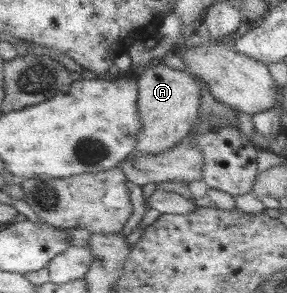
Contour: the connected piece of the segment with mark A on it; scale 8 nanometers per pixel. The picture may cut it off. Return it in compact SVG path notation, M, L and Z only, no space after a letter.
M155 61L137 80L140 89L139 109L143 119L143 130L137 138L138 151L158 154L181 145L192 135L193 125L201 115L200 85L188 70L179 71L161 61Z

